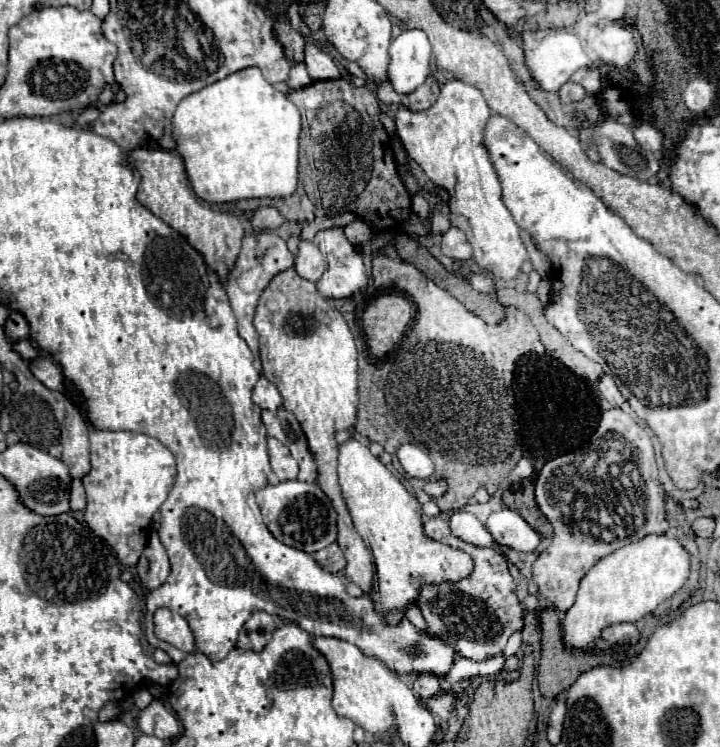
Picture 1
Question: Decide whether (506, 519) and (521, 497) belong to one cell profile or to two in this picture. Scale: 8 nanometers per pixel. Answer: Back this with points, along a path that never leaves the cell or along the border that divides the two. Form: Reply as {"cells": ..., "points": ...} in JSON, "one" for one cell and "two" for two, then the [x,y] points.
{"cells":"two","points":[[505,507],[520,513],[542,537],[545,537],[545,541]]}

